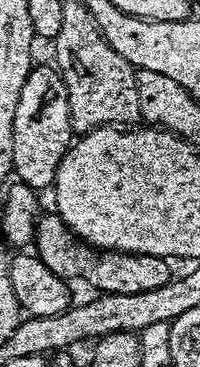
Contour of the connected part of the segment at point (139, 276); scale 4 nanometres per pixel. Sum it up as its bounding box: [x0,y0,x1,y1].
[33,211,172,293]

